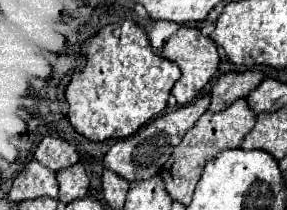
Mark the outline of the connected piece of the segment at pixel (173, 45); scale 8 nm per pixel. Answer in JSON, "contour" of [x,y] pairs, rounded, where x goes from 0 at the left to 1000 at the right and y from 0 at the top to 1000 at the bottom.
{"contour":[[[627,129],[585,186],[585,205],[564,233],[564,271],[613,300],[627,319],[627,338],[634,338],[627,376],[599,414],[599,452],[613,462],[620,500],[669,490],[711,433],[711,414],[746,367],[746,348],[760,338],[760,310],[767,310],[767,271],[760,271],[760,233],[753,233],[746,195],[732,176],[711,176],[690,138],[662,138],[662,129]]]}

